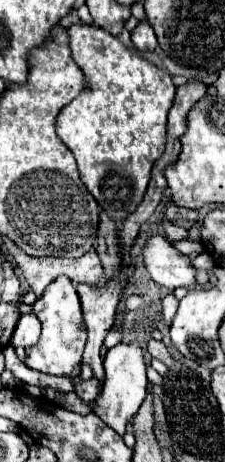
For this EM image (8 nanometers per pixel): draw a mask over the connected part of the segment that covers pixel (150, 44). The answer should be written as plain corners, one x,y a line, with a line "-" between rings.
142,21
134,31
132,31
132,43
136,45
136,49
140,49
142,53
152,53
156,49
156,35
154,29

